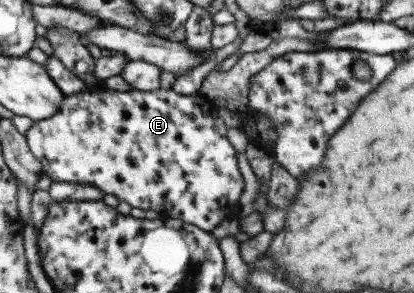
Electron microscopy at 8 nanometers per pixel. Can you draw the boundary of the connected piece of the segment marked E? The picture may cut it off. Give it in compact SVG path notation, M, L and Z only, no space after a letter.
M105 89L101 92L84 92L76 95L66 95L61 104L60 111L52 118L36 121L30 130L26 132L26 141L31 154L41 162L42 174L50 176L52 182L76 182L99 188L105 194L114 194L120 201L128 202L134 208L142 210L155 210L156 213L166 218L178 219L192 224L206 232L212 230L230 217L237 218L239 214L239 200L244 190L244 178L238 169L237 152L227 140L227 127L218 114L218 108L205 95L178 95L171 89L155 89L154 91L133 90L117 92Z

